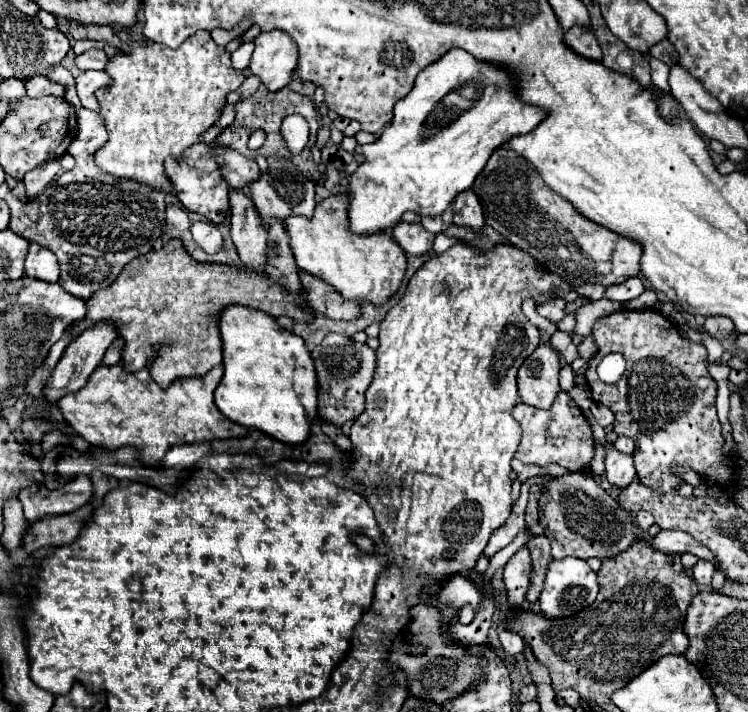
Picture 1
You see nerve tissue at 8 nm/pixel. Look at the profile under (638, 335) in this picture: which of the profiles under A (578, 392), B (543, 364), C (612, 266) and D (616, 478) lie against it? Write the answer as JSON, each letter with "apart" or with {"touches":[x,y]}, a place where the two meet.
{"A":{"touches":[589,391]},"B":"apart","C":"apart","D":{"touches":[634,466]}}

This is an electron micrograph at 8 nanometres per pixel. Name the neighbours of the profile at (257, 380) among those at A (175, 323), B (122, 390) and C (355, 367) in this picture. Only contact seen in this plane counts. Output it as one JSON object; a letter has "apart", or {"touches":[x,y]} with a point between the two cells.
{"A":{"touches":[218,327]},"B":{"touches":[219,409]},"C":{"touches":[316,380]}}

